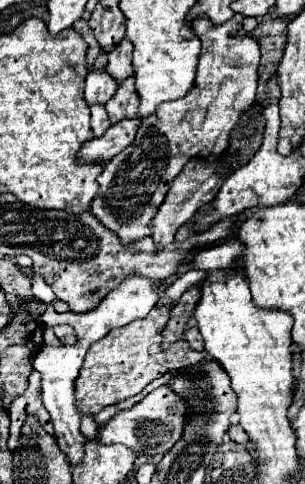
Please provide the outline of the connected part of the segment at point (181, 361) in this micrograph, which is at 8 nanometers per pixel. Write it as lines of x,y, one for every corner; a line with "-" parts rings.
156,305
144,319
136,319
124,327
110,331
106,337
102,337
102,341
90,347
76,379
76,399
80,411
94,415
108,405
116,405
140,393
150,381
158,379
160,375
202,361
202,353
190,351
186,339
178,339
168,349
162,349
162,331
170,321
170,309
170,305

